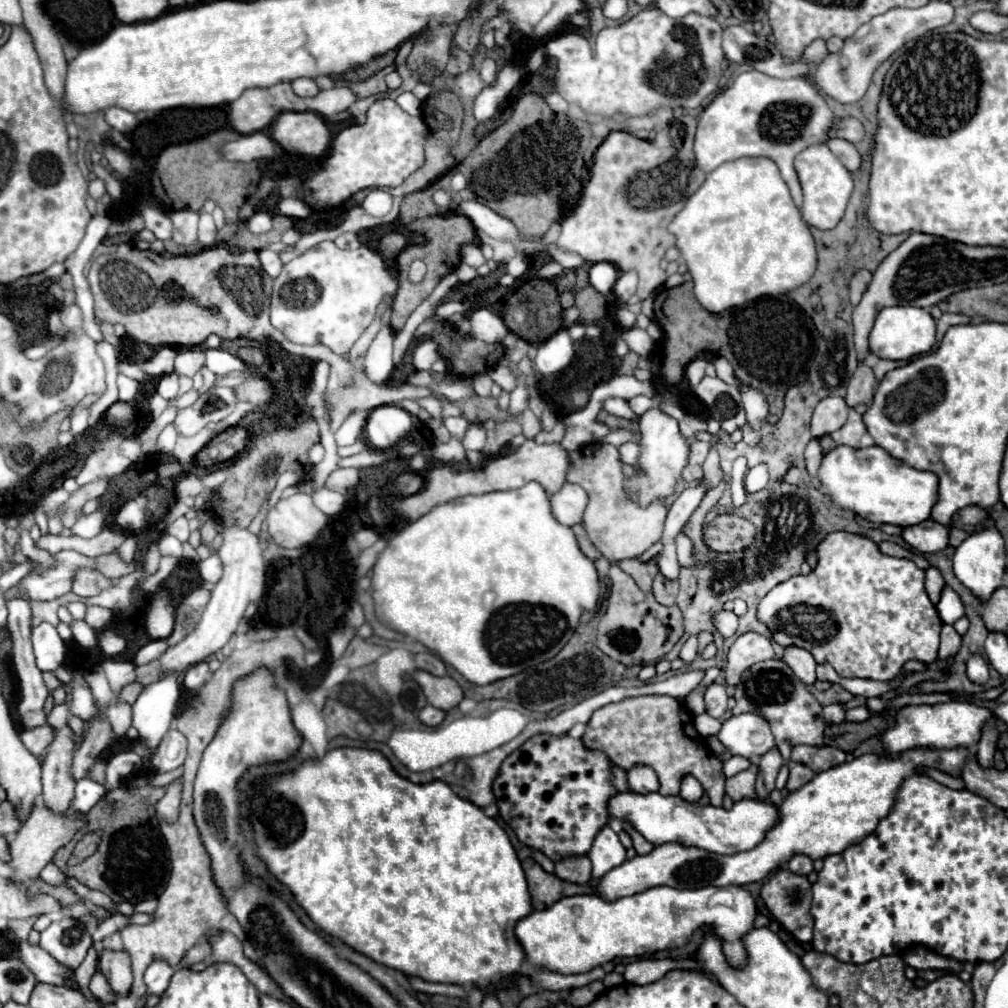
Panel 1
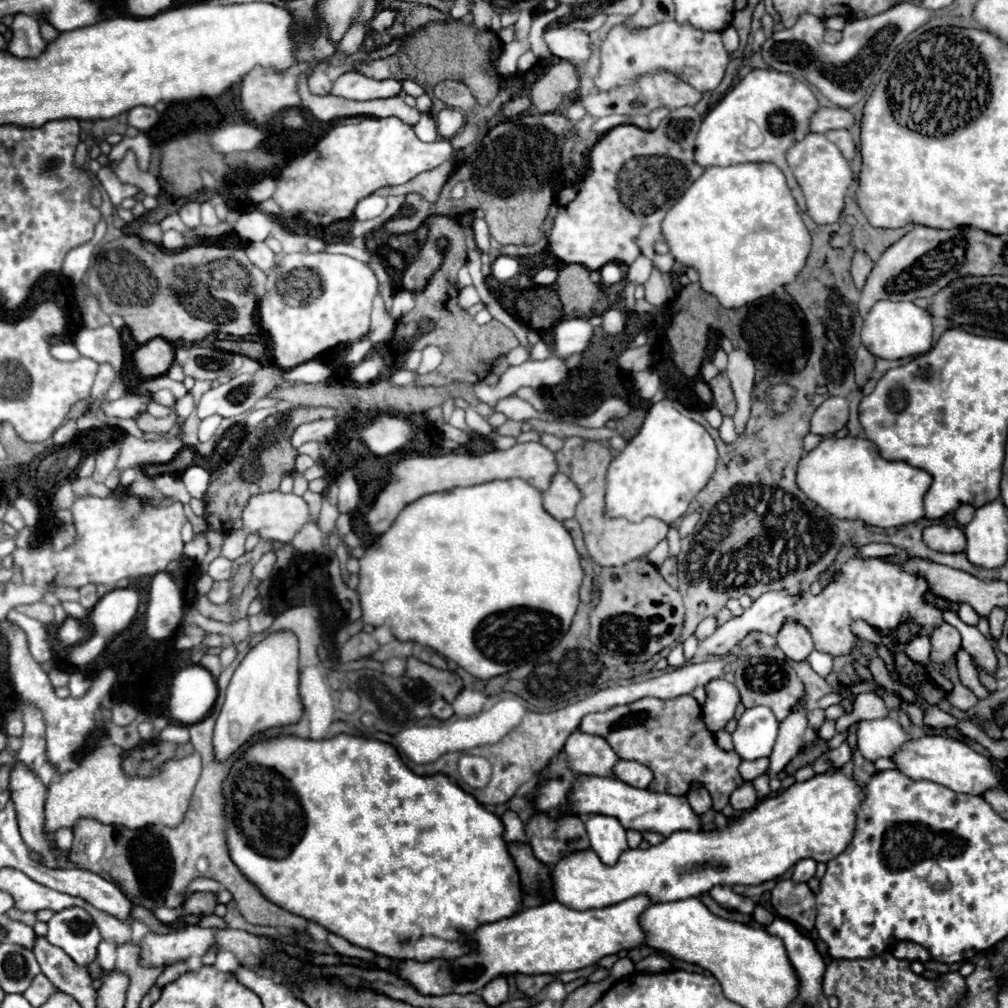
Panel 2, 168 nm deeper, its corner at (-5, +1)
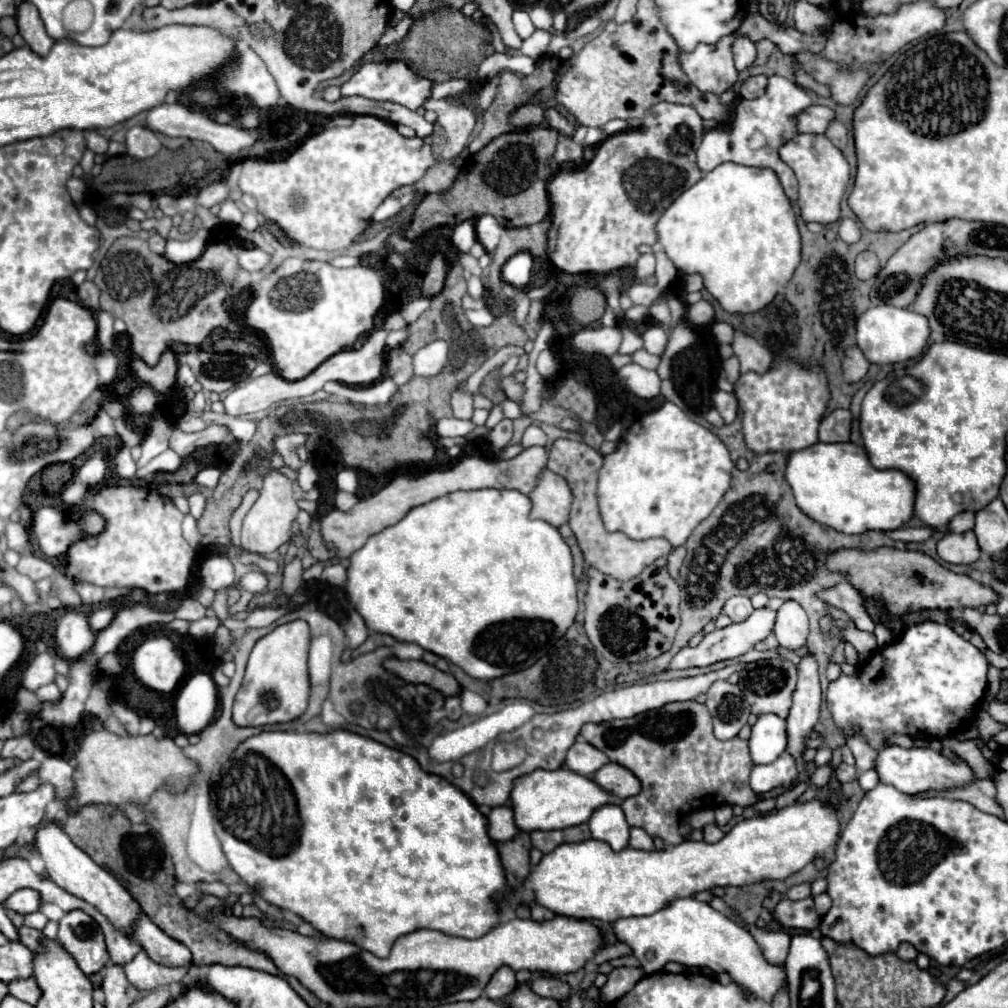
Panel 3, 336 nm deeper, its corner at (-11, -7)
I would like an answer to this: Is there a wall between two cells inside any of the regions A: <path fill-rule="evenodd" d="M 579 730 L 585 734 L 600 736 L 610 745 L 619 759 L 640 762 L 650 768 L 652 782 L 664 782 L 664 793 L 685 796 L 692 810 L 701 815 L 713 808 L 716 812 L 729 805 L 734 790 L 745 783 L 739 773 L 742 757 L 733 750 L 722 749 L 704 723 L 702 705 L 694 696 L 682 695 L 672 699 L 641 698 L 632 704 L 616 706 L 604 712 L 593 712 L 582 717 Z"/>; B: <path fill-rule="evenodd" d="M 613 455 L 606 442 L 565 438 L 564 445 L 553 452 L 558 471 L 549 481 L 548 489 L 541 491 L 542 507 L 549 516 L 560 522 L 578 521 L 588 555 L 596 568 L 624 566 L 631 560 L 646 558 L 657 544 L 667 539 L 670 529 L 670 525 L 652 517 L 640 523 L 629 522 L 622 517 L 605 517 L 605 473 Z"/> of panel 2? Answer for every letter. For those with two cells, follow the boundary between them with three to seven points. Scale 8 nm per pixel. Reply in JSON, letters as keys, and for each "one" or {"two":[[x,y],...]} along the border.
{"A":{"two":[[685,795],[694,783],[699,783],[709,794],[712,807]]},"B":{"two":[[558,471],[561,471],[580,493],[579,502],[575,506],[572,516],[573,518]]}}

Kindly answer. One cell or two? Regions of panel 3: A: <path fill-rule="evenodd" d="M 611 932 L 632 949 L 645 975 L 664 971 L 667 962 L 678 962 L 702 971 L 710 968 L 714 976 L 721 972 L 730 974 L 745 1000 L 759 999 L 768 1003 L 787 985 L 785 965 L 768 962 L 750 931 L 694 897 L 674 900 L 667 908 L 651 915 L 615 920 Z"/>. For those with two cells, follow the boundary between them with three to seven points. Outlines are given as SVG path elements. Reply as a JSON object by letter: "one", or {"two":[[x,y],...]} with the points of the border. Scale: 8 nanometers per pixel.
{"A":"one"}

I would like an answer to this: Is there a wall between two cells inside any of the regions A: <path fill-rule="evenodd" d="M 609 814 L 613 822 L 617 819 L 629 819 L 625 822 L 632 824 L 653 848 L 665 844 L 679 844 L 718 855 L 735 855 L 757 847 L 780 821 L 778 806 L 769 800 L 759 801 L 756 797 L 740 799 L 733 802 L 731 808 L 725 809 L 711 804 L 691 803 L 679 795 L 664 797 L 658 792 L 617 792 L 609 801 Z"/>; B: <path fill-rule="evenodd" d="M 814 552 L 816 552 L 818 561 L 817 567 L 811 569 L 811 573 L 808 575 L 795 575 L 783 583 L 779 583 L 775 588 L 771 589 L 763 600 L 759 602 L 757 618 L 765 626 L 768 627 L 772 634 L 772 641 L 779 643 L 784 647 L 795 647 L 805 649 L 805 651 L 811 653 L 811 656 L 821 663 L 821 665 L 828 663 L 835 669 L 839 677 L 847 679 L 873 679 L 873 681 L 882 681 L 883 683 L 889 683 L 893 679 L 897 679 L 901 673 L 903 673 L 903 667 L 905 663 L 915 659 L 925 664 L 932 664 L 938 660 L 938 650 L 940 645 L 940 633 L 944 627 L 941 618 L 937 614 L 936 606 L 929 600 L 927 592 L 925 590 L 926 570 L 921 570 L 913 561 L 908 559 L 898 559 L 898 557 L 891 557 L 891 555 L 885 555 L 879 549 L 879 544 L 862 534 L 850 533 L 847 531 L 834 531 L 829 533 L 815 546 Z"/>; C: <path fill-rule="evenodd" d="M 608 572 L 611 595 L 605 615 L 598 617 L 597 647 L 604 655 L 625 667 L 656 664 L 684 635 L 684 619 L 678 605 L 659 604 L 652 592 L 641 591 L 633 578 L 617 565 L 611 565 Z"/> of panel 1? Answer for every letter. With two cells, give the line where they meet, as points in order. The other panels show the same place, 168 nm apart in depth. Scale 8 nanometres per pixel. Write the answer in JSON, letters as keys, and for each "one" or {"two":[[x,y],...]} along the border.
{"A":"one","B":"one","C":"one"}

